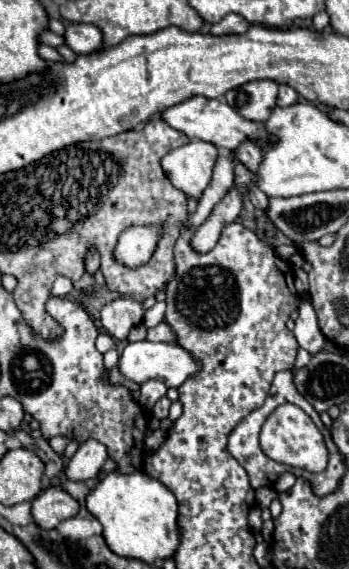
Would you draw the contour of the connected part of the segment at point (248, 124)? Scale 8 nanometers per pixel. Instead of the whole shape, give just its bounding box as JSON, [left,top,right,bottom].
[160,95,264,151]

